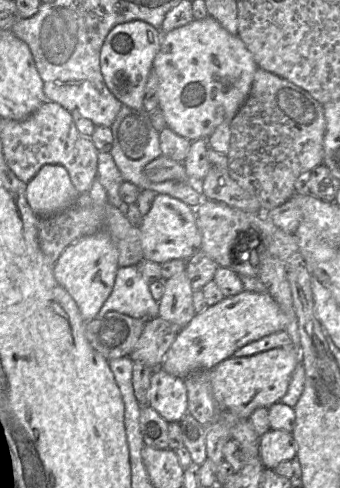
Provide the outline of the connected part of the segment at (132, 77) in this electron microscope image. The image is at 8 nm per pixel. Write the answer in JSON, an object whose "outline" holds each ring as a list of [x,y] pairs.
{"outline":[[[134,20],[119,24],[108,33],[100,52],[100,67],[108,89],[124,105],[134,110],[145,110],[145,85],[162,40],[161,29]]]}

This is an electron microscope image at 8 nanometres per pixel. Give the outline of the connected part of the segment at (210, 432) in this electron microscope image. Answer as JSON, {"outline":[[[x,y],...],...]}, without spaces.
{"outline":[[[294,344],[282,348],[274,348],[268,351],[257,353],[246,357],[232,356],[227,358],[211,369],[210,380],[214,399],[218,406],[218,415],[216,420],[206,427],[206,451],[207,458],[217,467],[224,461],[223,447],[231,439],[230,429],[238,421],[248,419],[257,408],[269,408],[279,402],[287,393],[292,373],[300,362],[300,350],[295,348]]]}

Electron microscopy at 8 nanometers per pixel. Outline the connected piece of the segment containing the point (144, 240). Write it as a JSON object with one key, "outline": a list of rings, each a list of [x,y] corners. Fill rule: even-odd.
{"outline":[[[157,193],[150,211],[139,225],[143,260],[162,264],[172,259],[189,260],[201,248],[202,237],[196,223],[195,210],[183,201]]]}

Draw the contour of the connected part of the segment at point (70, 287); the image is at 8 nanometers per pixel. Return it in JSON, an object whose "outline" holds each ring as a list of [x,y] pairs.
{"outline":[[[101,229],[84,236],[67,246],[53,265],[56,281],[76,302],[84,321],[95,318],[113,289],[118,265],[119,251],[109,233]]]}

